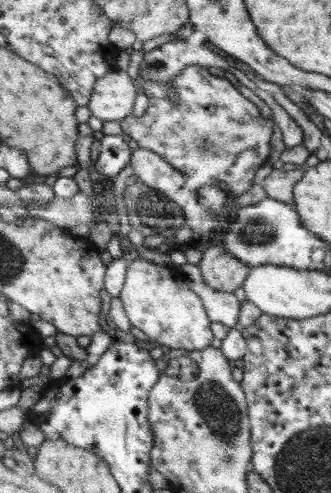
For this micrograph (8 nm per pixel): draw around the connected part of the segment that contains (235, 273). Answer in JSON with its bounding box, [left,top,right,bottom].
[198,242,250,293]

